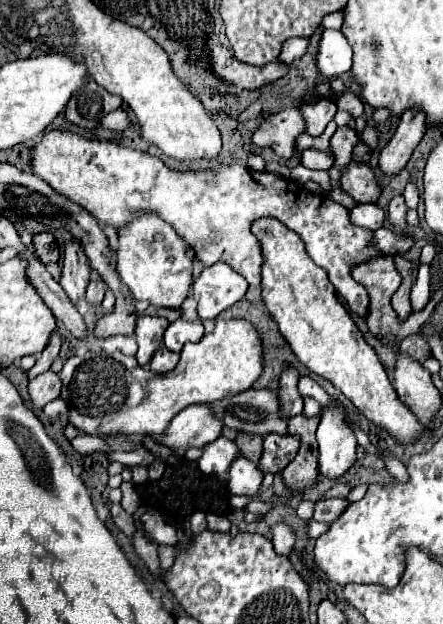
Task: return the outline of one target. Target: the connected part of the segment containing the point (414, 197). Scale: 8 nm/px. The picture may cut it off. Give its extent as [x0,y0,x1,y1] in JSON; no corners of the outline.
[404,181,418,209]

